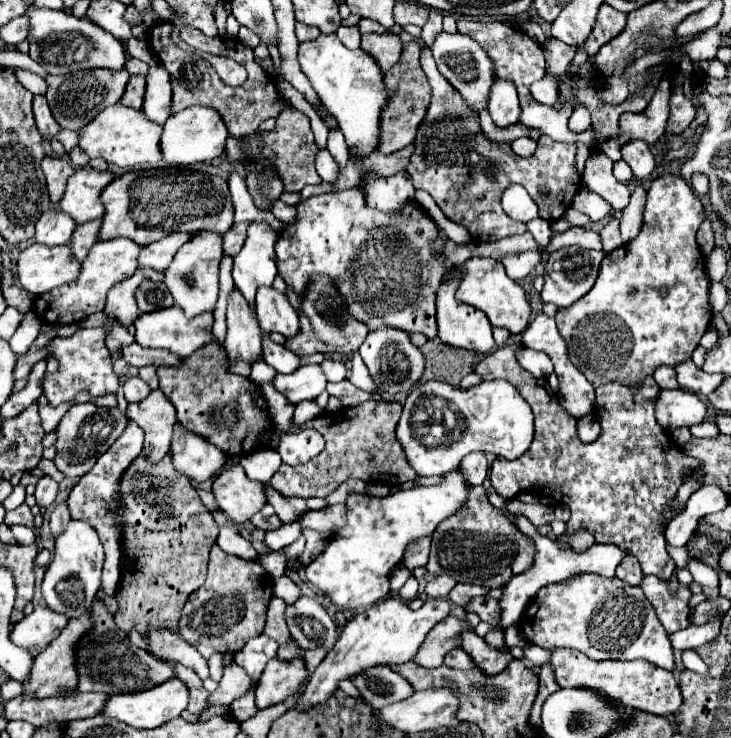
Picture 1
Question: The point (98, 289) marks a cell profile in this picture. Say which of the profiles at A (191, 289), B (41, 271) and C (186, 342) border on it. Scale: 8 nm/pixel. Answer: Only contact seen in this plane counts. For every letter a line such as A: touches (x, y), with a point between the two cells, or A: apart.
A: apart
B: touches (63, 284)
C: apart

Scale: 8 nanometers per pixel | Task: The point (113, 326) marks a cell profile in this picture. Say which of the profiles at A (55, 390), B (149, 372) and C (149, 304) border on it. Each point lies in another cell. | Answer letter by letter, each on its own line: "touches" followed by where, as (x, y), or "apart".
A: touches (104, 335)
B: apart
C: apart

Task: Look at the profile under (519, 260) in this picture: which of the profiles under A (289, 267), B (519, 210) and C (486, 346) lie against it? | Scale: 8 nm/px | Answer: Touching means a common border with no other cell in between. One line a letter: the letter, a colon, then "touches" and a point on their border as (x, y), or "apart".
A: touches (523, 252)
B: apart
C: apart

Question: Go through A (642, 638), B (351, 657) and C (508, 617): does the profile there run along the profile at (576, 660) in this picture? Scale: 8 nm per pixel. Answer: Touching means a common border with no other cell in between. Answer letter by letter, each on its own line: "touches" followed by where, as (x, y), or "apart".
A: touches (612, 659)
B: apart
C: apart

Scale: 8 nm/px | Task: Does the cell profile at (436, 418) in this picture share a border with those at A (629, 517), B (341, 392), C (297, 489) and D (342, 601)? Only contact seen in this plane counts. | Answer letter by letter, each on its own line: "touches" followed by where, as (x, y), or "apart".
A: touches (531, 412)
B: apart
C: touches (399, 441)
D: touches (452, 471)

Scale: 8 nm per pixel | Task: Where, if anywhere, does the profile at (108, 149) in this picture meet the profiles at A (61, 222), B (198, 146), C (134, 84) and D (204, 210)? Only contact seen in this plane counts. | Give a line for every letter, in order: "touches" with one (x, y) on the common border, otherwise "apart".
A: apart
B: touches (158, 145)
C: touches (129, 107)
D: touches (147, 168)

